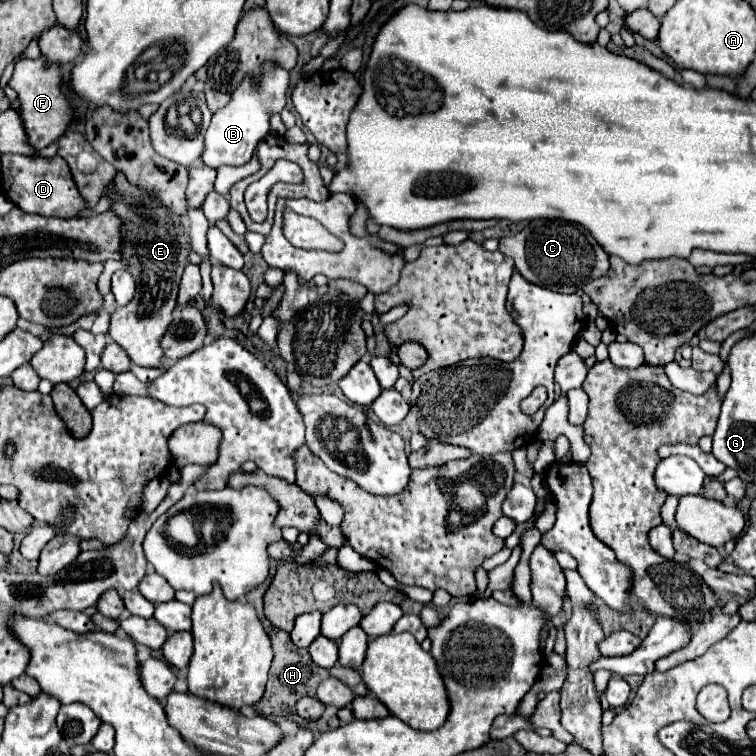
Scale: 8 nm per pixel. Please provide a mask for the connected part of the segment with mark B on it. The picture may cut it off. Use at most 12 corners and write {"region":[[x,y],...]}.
{"region":[[264,64],[212,116],[202,162],[242,166],[286,106],[288,70]]}

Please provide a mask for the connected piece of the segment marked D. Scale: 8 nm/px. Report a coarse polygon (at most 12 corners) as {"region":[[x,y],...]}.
{"region":[[2,156],[2,188],[30,214],[74,218],[84,200],[60,156]]}

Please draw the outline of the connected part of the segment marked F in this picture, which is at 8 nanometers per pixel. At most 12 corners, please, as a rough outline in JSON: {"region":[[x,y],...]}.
{"region":[[20,60],[18,94],[28,144],[46,148],[66,132],[72,108],[60,70]]}

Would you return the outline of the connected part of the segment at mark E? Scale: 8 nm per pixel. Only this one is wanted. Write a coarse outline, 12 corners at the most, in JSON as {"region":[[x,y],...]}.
{"region":[[124,172],[104,198],[124,220],[136,294],[110,336],[160,366],[190,232]]}

